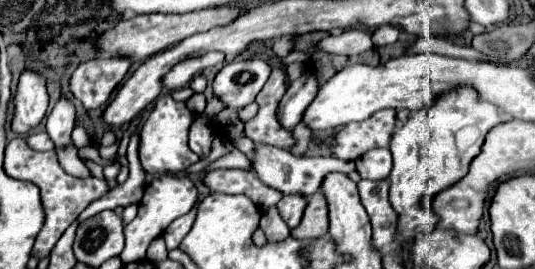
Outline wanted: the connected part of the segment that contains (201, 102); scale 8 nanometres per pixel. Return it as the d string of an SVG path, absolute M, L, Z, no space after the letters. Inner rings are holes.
M194 93L187 101L186 105L195 113L203 113L207 105L206 98L203 93Z

